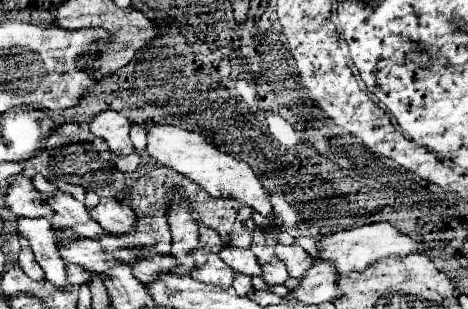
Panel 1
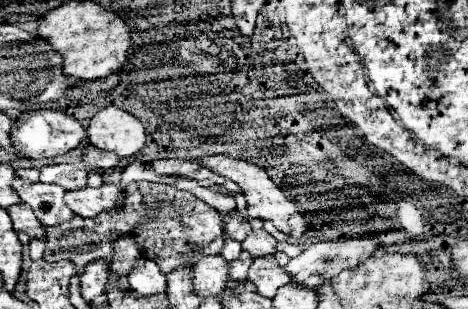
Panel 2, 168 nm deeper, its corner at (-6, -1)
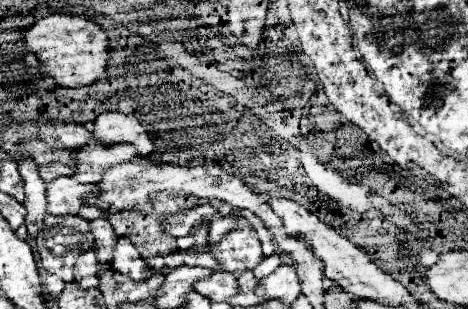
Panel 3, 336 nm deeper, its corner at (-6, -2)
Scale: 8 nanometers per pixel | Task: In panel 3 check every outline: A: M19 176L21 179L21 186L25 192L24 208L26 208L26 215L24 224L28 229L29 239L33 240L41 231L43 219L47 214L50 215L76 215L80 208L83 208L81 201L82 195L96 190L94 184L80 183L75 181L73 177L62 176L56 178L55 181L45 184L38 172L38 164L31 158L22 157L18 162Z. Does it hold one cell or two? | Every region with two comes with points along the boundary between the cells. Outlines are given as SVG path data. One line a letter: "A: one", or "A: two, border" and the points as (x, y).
A: two, border (46, 184), (45, 199), (47, 213)

